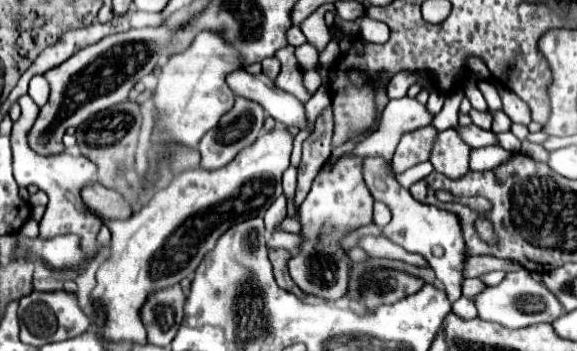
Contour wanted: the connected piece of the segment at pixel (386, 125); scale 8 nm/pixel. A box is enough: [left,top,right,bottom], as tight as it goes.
[348,97,434,169]

